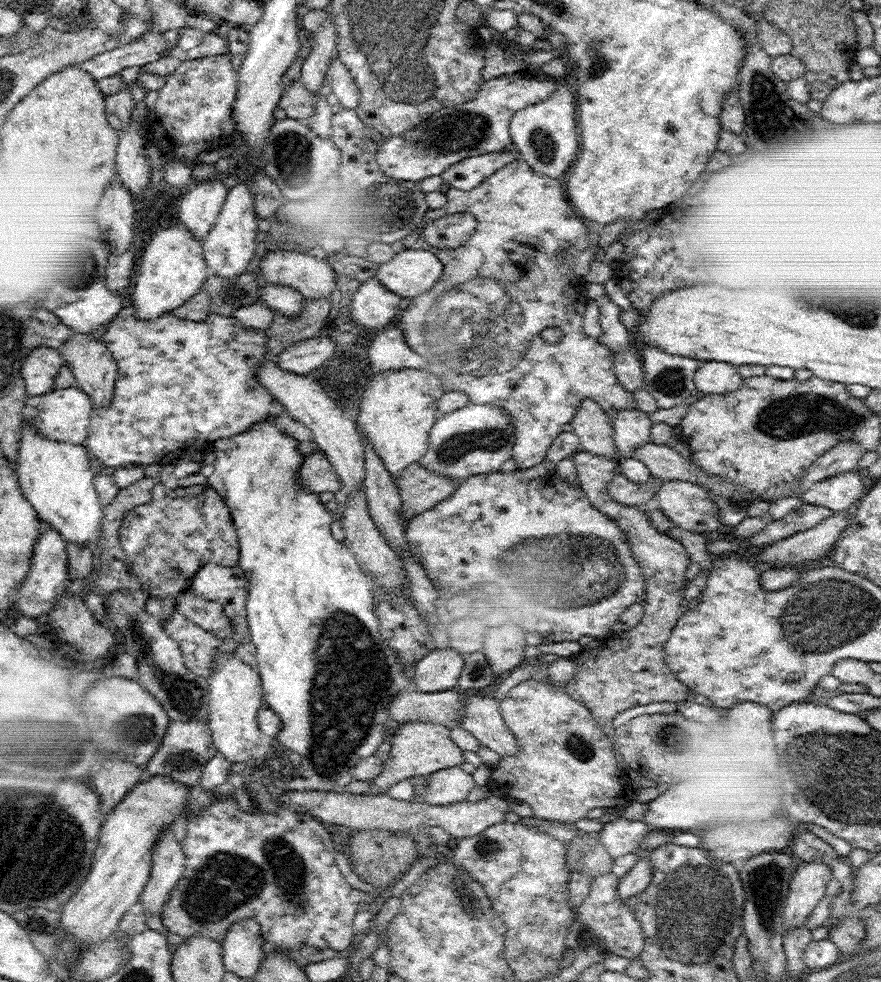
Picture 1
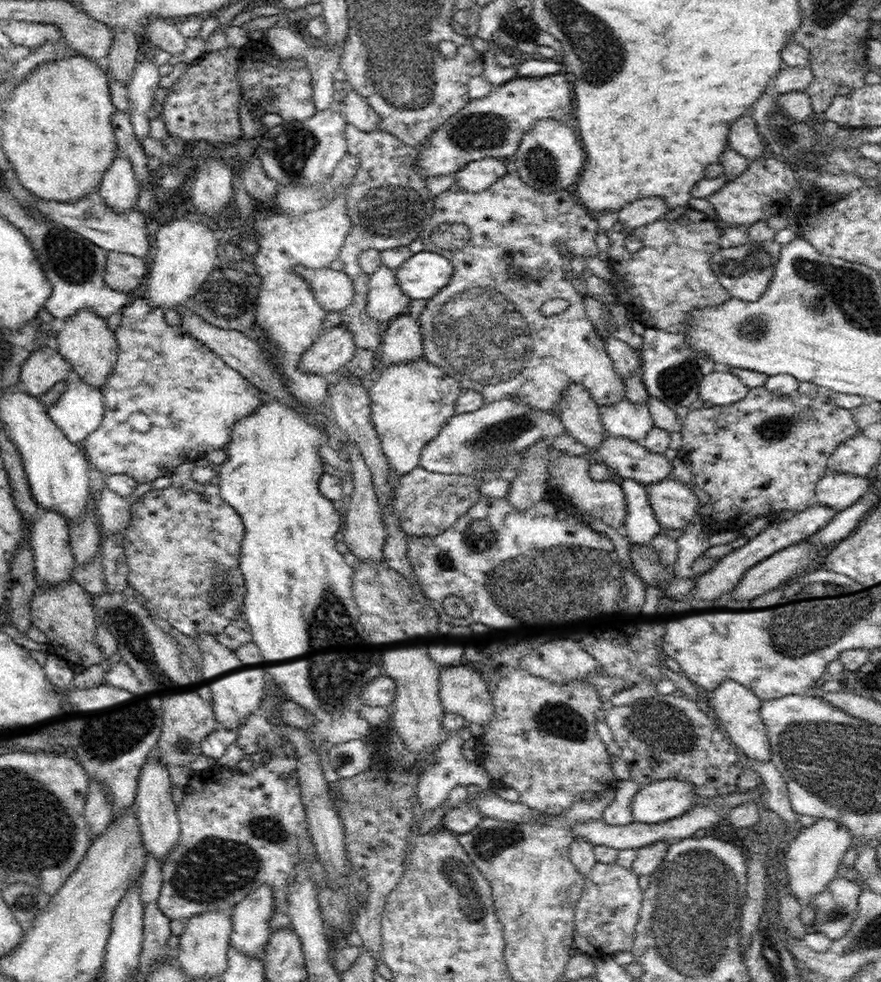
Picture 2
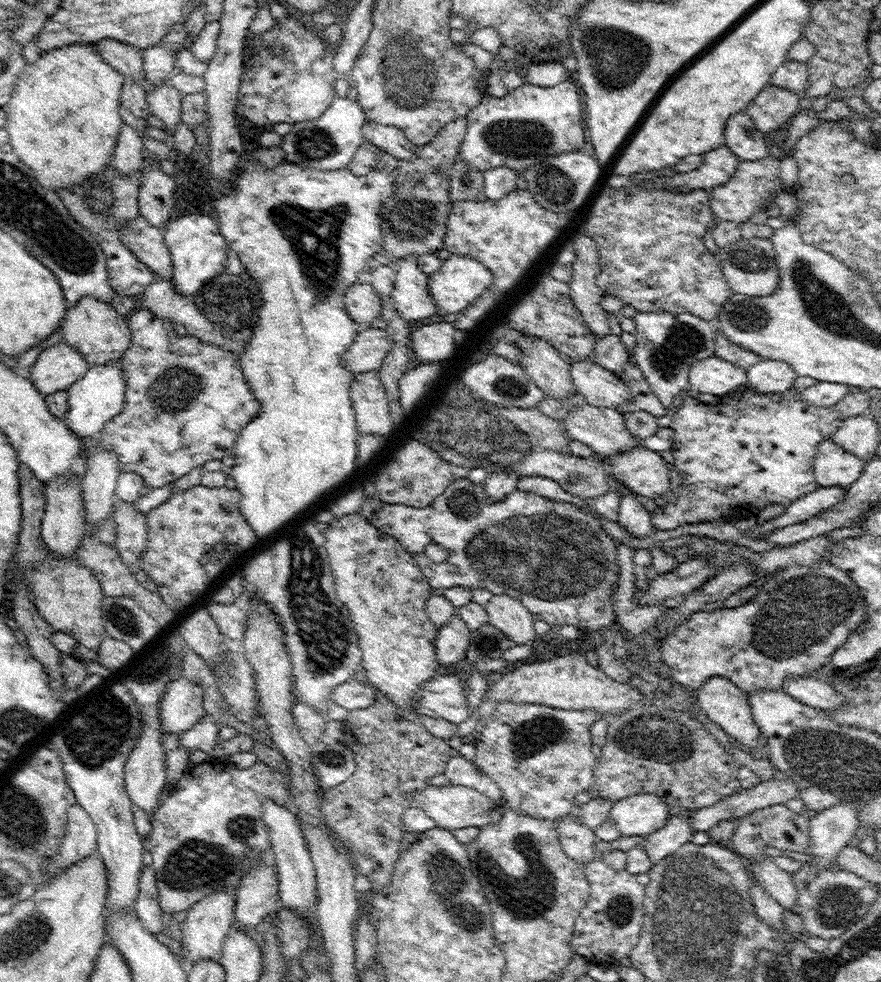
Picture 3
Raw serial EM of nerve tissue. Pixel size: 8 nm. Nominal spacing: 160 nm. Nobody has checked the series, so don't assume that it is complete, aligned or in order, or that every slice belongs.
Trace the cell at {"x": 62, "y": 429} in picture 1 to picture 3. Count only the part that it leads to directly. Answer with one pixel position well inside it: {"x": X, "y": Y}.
{"x": 99, "y": 397}

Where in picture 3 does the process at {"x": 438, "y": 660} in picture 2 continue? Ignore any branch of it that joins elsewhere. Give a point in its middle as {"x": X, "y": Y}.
{"x": 451, "y": 646}

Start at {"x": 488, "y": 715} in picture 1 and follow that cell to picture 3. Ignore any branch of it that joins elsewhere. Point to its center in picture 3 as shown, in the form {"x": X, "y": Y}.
{"x": 444, "y": 699}

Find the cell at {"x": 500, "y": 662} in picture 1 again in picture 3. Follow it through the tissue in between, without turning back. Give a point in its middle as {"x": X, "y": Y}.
{"x": 510, "y": 615}

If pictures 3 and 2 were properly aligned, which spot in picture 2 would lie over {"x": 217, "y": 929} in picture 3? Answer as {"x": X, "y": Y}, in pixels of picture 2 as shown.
{"x": 225, "y": 929}

